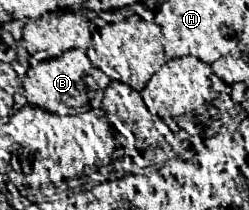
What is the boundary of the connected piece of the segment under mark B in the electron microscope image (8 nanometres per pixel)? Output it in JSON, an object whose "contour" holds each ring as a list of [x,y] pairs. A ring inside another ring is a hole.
{"contour":[[[70,49],[58,57],[40,61],[34,67],[30,67],[24,77],[24,93],[30,105],[42,107],[58,115],[76,115],[90,109],[100,109],[104,91],[110,87],[110,83],[112,81],[104,73],[92,67],[84,51]],[[92,75],[98,75],[98,81]]]}

